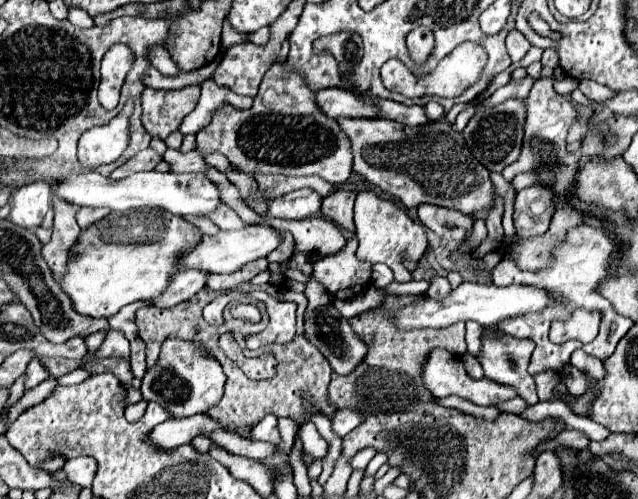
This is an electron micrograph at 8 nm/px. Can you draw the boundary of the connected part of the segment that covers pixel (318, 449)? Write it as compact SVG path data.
M303 422L298 431L298 435L303 438L303 450L307 456L313 456L313 458L323 458L327 454L327 448L329 444L319 436L317 428L313 422Z

